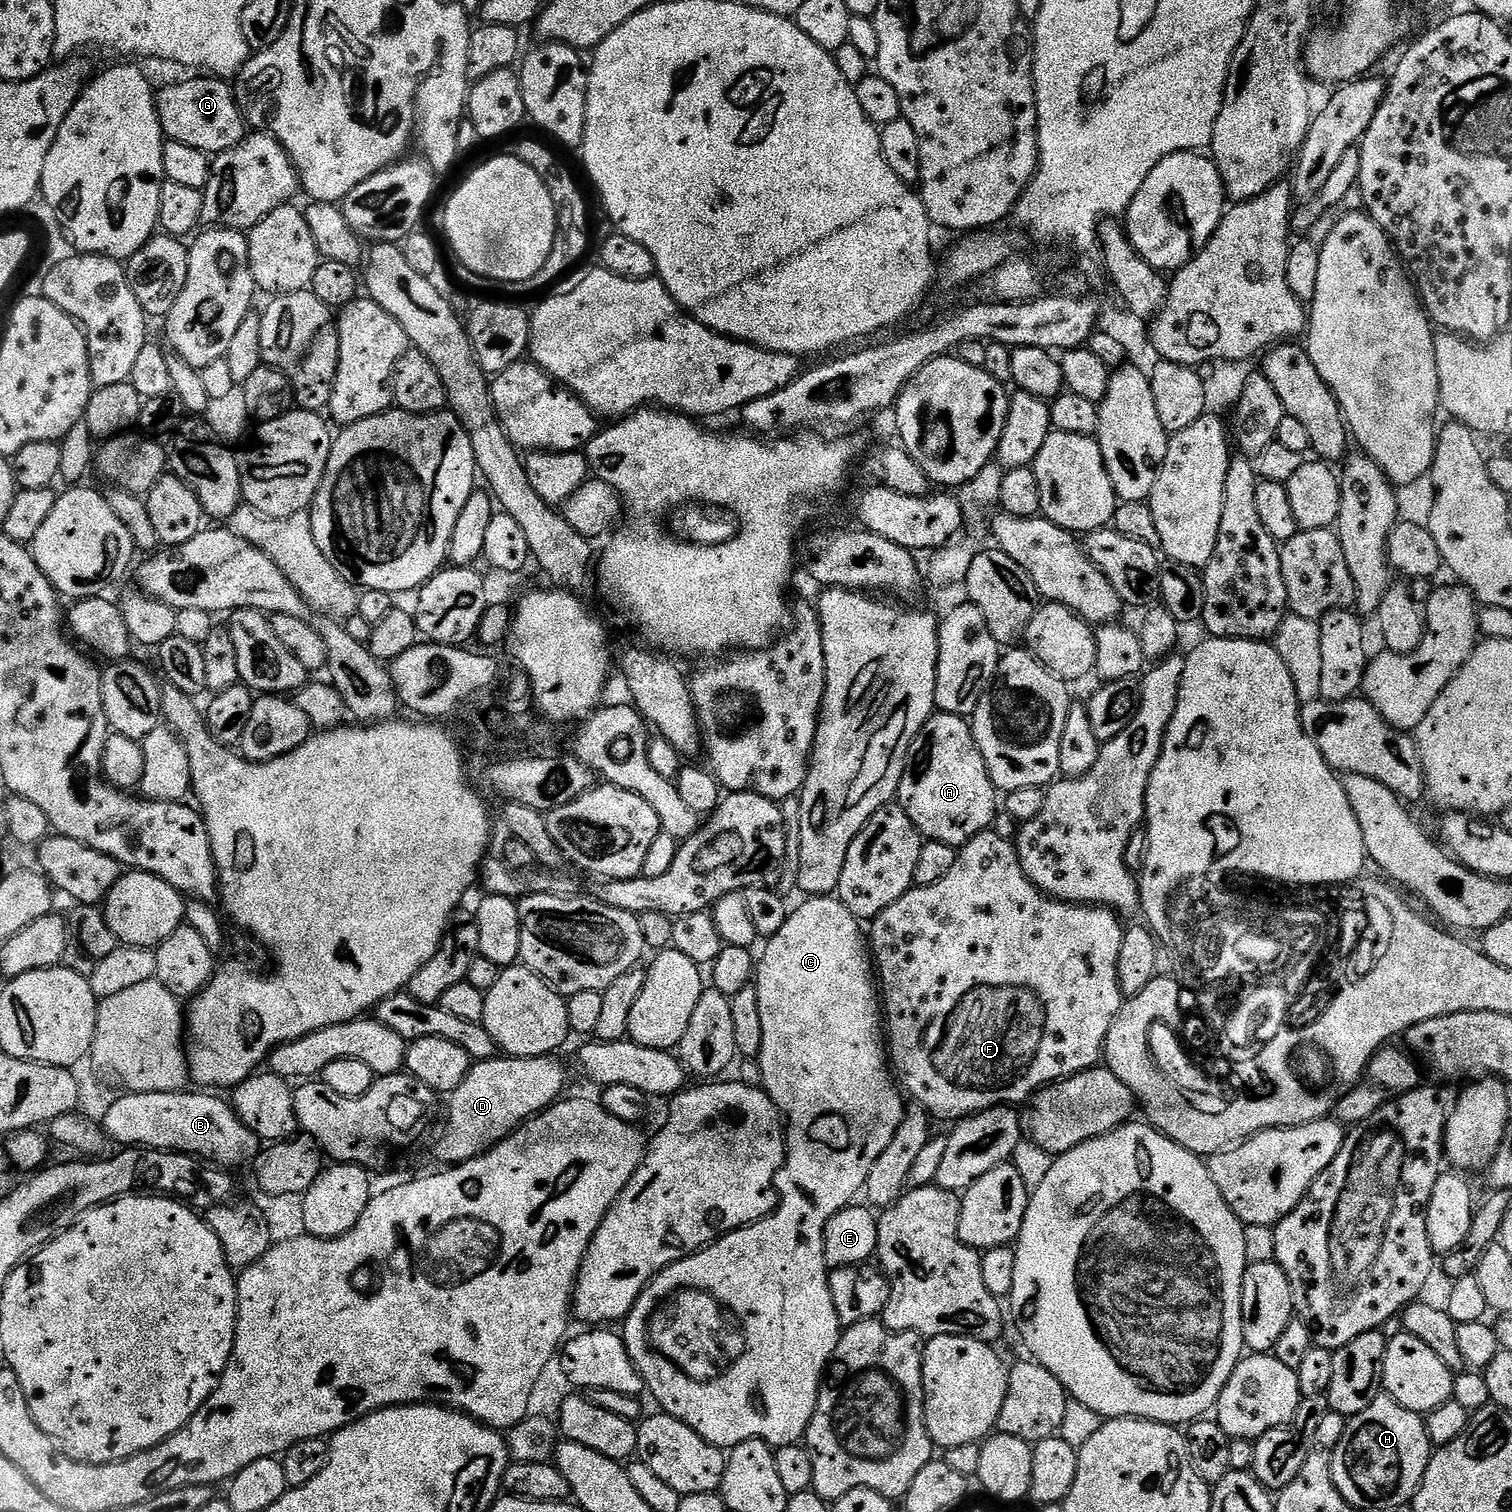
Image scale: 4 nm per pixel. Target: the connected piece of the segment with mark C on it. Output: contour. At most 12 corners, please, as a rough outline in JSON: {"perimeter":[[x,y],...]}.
{"perimeter":[[861,921],[754,968],[776,1209],[622,1321],[659,1411],[801,1443],[842,1331],[826,1222],[906,1111]]}

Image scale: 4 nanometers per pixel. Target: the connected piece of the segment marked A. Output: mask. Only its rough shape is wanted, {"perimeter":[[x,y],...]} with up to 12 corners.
{"perimeter":[[937,711],[898,803],[921,837],[963,846],[998,789],[965,717]]}

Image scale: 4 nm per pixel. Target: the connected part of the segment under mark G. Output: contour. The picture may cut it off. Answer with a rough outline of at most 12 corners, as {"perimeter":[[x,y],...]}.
{"perimeter":[[224,78],[156,92],[165,137],[209,154],[244,140]]}

